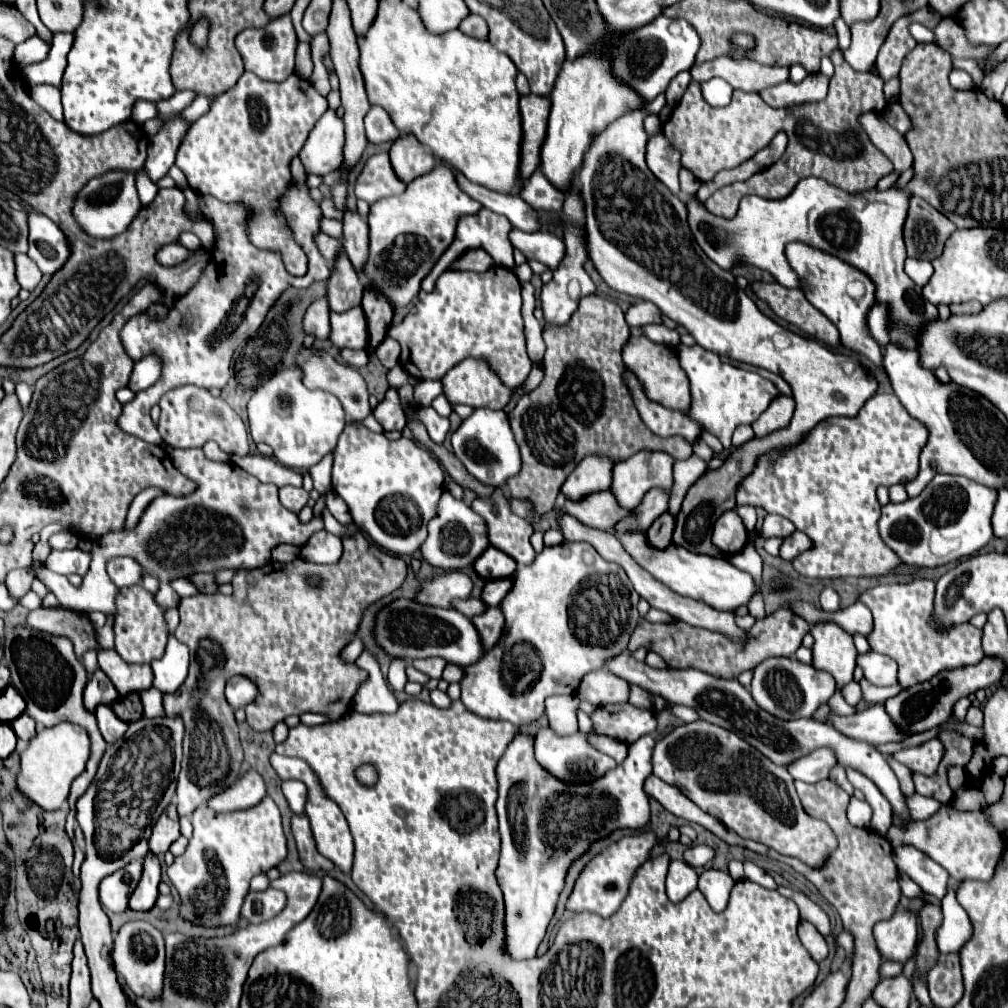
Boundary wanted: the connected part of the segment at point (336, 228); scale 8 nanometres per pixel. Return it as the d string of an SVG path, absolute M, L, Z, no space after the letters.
M322 217L320 220L321 231L335 238L342 236L342 222L335 219Z

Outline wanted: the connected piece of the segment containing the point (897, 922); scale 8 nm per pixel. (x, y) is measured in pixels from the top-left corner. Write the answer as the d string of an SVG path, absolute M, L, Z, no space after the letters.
M897 911L891 919L875 925L875 943L883 961L907 963L917 945L917 915Z

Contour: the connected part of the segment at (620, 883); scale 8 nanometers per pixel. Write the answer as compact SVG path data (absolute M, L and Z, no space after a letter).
M643 831L637 835L623 837L617 843L611 843L609 847L605 847L579 873L579 877L573 885L573 891L565 903L565 909L573 911L573 913L589 911L589 913L597 913L601 917L611 917L625 901L625 897L629 893L629 885L635 877L635 871L643 865L643 861L647 861L651 857L651 849L655 847L655 843L657 843L657 835L653 831Z

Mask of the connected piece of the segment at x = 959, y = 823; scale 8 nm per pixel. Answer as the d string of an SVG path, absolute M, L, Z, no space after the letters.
M943 805L941 811L935 813L933 817L925 821L911 821L911 825L905 827L899 827L897 821L892 821L887 839L891 841L893 847L905 843L917 847L933 861L937 861L941 867L945 867L949 877L955 881L963 881L963 879L989 881L1005 847L1001 835L991 825L987 825L987 815L983 811L959 813L953 811L951 805Z

